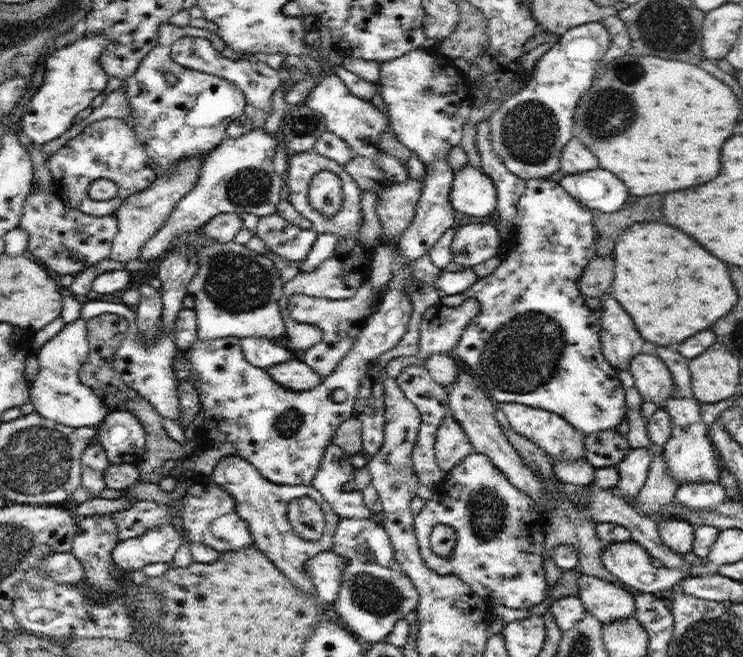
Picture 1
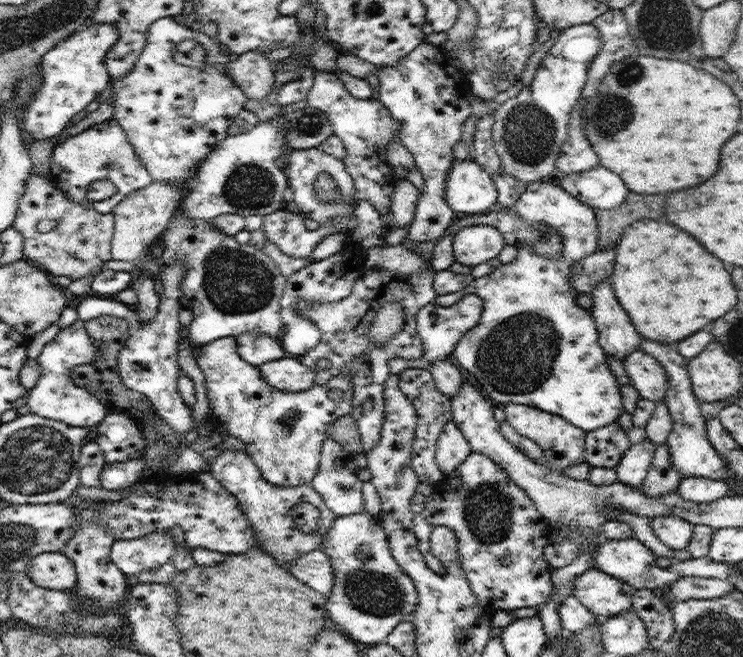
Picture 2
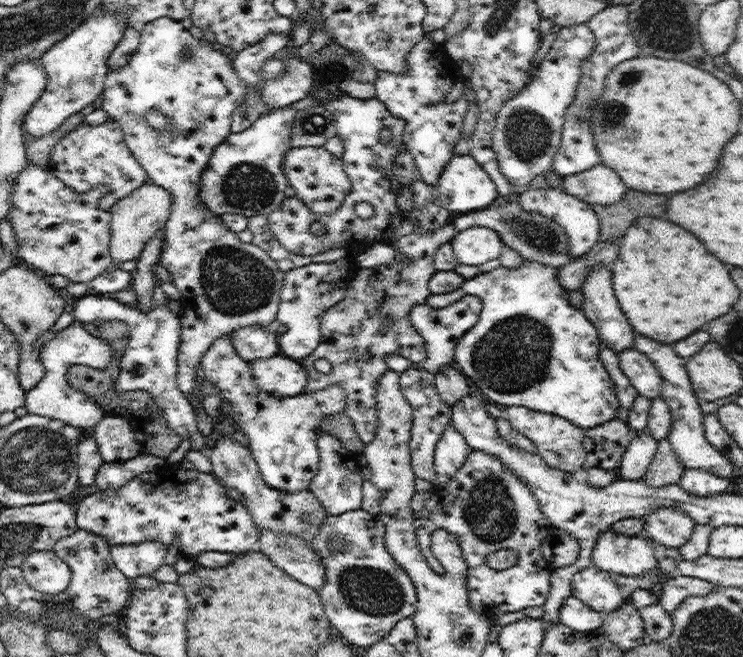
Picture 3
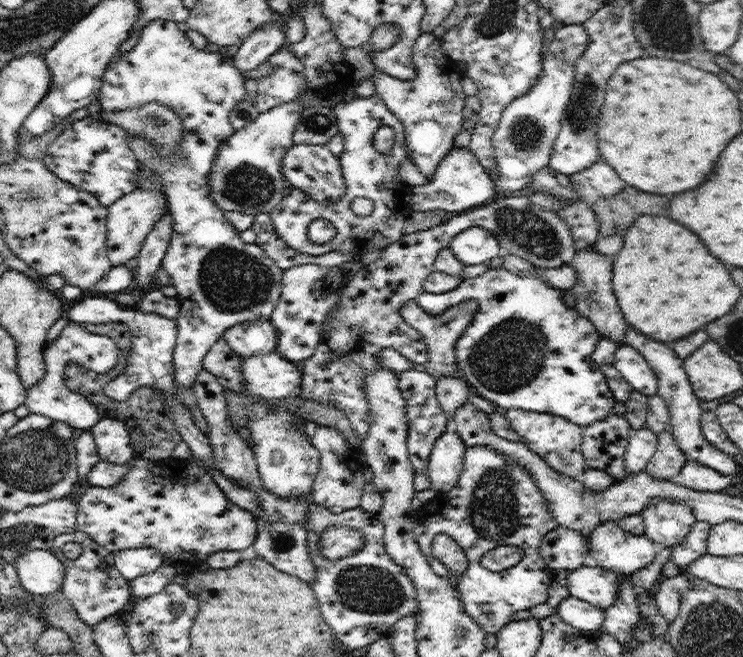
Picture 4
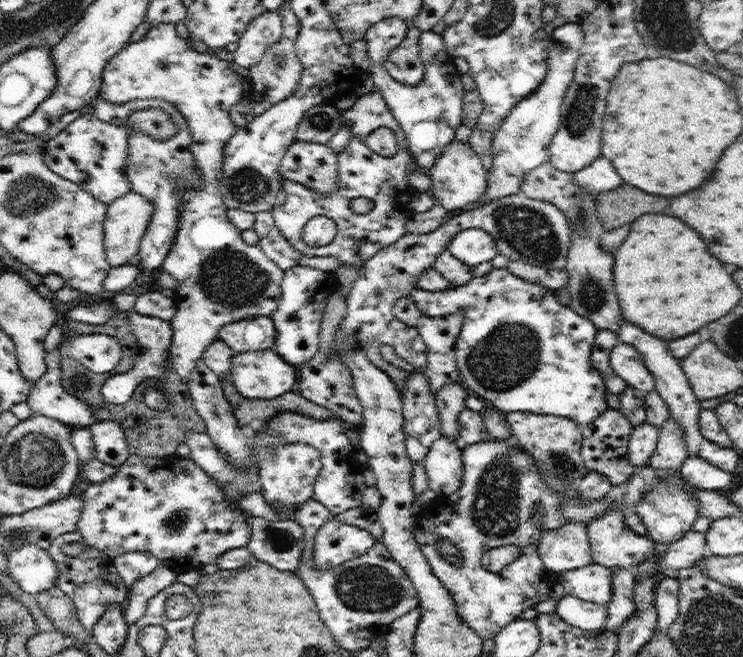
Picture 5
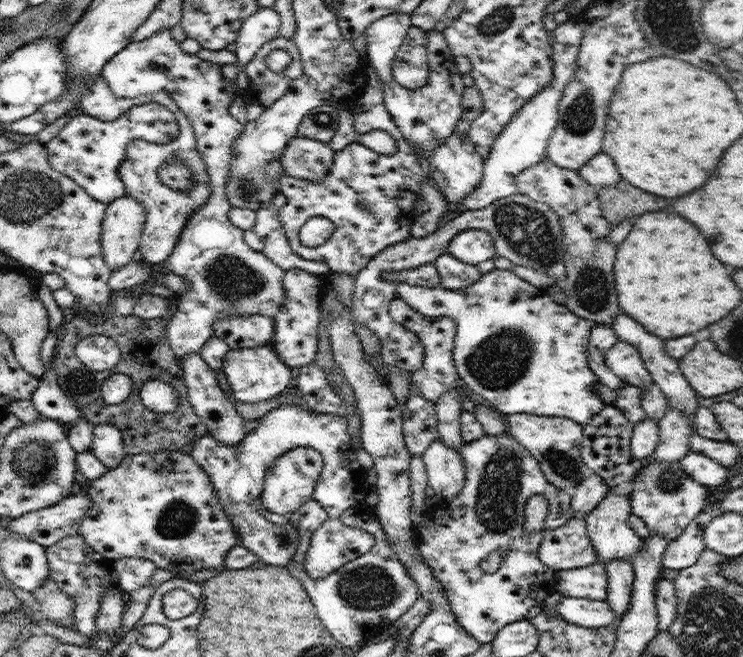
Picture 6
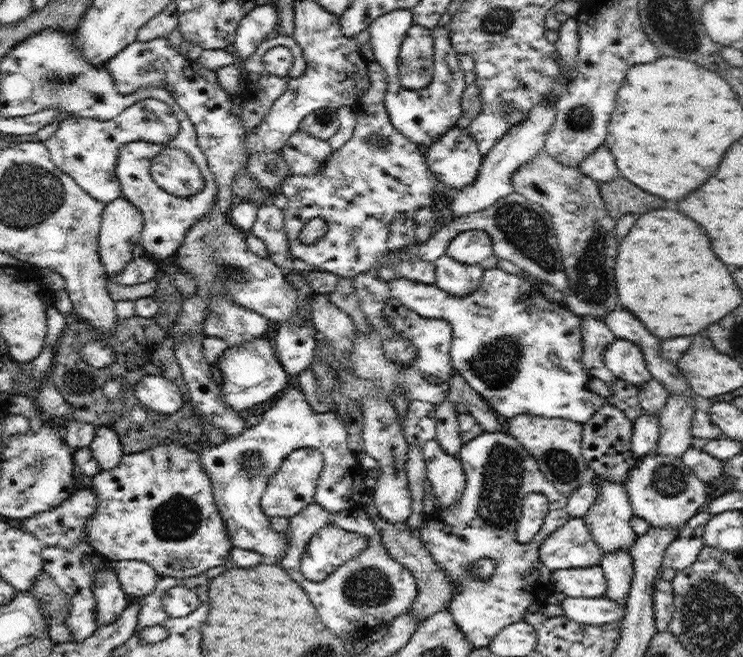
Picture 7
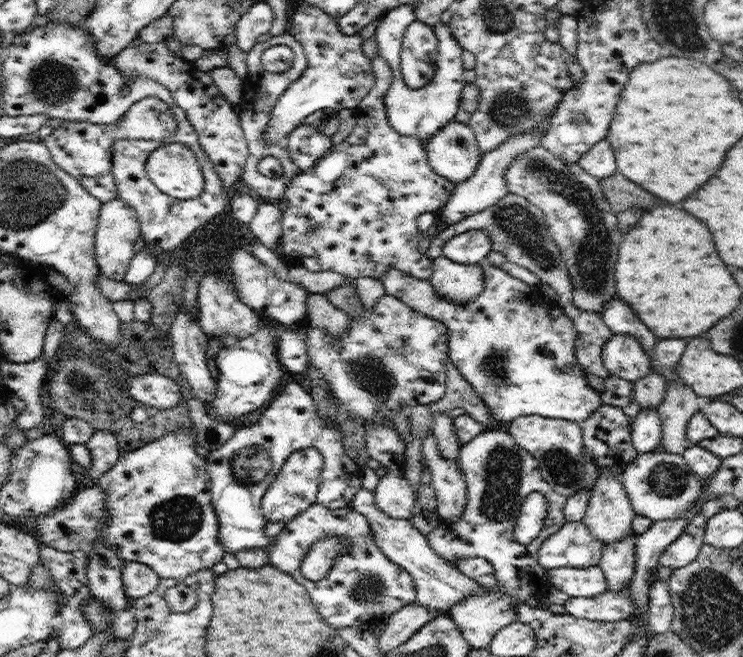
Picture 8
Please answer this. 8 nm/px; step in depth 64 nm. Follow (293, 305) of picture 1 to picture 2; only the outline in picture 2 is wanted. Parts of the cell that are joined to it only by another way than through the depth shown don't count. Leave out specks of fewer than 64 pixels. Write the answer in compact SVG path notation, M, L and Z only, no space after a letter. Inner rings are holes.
M402 240L402 246L412 254L422 256L426 260L425 270L416 274L401 274L386 270L385 268L371 268L364 270L353 286L350 296L345 299L329 302L314 303L300 299L297 302L297 311L308 321L316 323L321 333L318 344L299 359L308 368L314 369L315 385L326 384L333 376L348 373L353 380L353 403L351 414L359 426L359 433L363 444L363 450L372 450L381 441L381 430L384 422L385 400L383 390L386 379L390 373L388 371L388 360L392 358L417 359L422 356L423 346L421 338L418 336L416 328L416 312L423 306L435 302L439 295L433 287L434 275L436 272L432 268L432 252L436 248L439 240L430 240L430 243L410 243L410 240ZM388 301L396 301L402 304L405 310L406 325L404 329L394 338L391 338L381 346L369 345L370 328L377 316L377 310ZM318 360L328 360L328 368L320 369Z

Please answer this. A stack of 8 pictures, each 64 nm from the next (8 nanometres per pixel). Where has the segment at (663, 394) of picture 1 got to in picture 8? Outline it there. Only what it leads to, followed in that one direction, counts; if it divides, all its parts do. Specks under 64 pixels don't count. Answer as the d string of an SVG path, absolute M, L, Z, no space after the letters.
M612 335L602 349L603 365L609 374L631 383L651 373L649 356L632 335Z

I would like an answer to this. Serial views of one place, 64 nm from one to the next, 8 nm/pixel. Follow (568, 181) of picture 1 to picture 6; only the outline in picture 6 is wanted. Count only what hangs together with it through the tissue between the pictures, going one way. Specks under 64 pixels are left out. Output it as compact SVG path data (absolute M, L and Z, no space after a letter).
M602 150L577 171L586 183L594 186L596 193L600 193L606 186L614 186L620 182L614 160L610 160L610 156L606 156Z

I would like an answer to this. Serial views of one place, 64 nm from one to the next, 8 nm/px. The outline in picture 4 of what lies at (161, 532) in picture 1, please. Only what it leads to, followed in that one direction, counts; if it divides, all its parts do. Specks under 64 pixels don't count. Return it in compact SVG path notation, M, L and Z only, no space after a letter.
M125 548L113 552L113 561L120 574L129 581L154 572L163 563L163 556L155 548Z

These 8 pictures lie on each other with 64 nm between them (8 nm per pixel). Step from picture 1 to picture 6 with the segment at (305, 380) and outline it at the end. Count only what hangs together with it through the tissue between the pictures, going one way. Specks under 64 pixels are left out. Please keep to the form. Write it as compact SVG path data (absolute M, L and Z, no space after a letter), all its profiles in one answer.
M255 346L250 352L244 348L230 349L223 358L223 371L226 373L233 396L240 402L260 402L280 395L294 387L295 372L286 366L272 346Z

